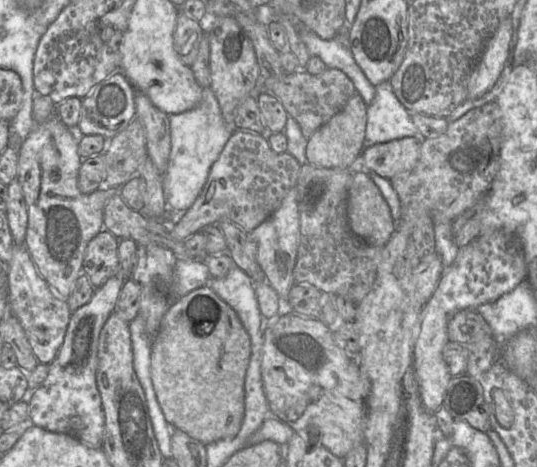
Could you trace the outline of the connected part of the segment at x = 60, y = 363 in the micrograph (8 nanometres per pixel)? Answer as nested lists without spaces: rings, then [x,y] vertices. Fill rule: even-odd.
[[[122,272],[109,278],[103,285],[94,289],[91,299],[86,304],[71,313],[64,341],[55,359],[48,364],[47,377],[27,396],[31,424],[50,432],[70,435],[90,448],[102,448],[104,412],[96,384],[98,342],[103,325],[116,308],[117,299],[126,278],[128,277]]]

